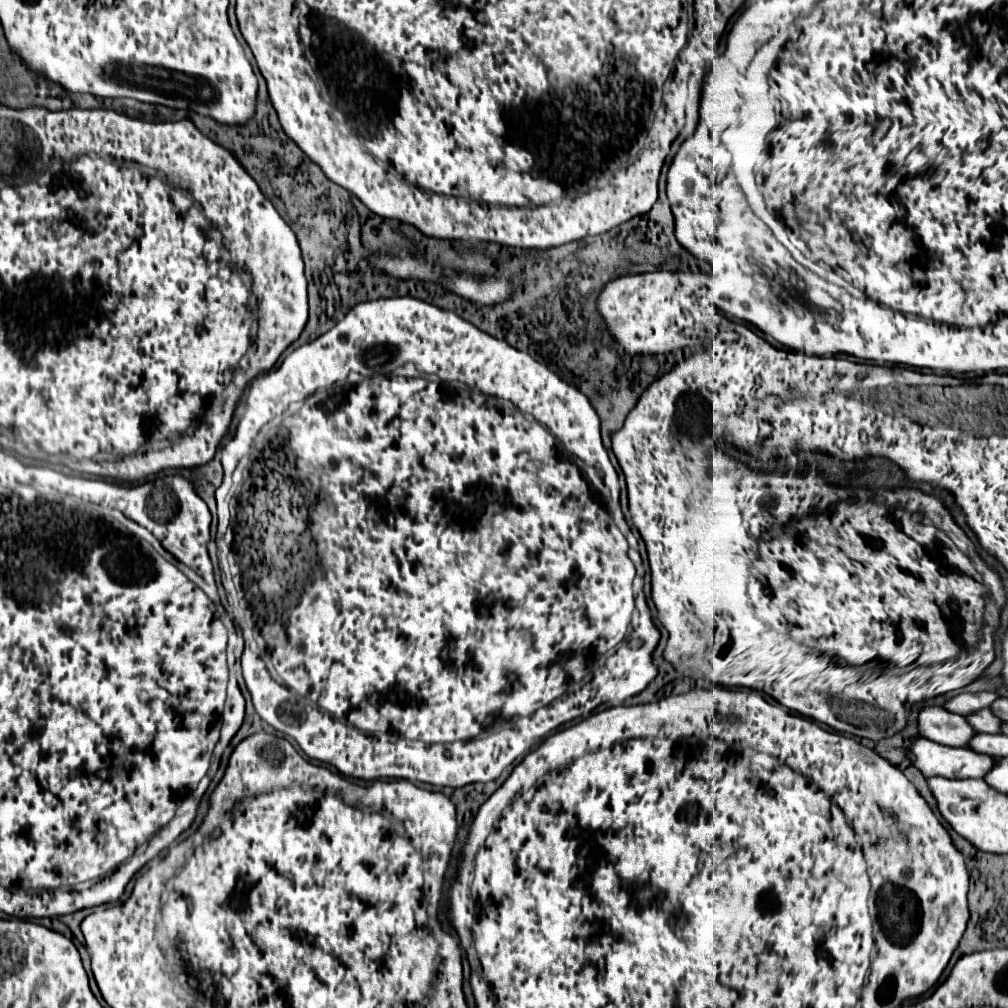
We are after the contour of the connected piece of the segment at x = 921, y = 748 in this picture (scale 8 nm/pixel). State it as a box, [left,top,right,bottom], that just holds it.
[908,738,996,780]

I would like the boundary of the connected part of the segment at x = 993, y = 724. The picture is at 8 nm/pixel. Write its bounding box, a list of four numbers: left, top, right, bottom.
[968,708,1002,734]

